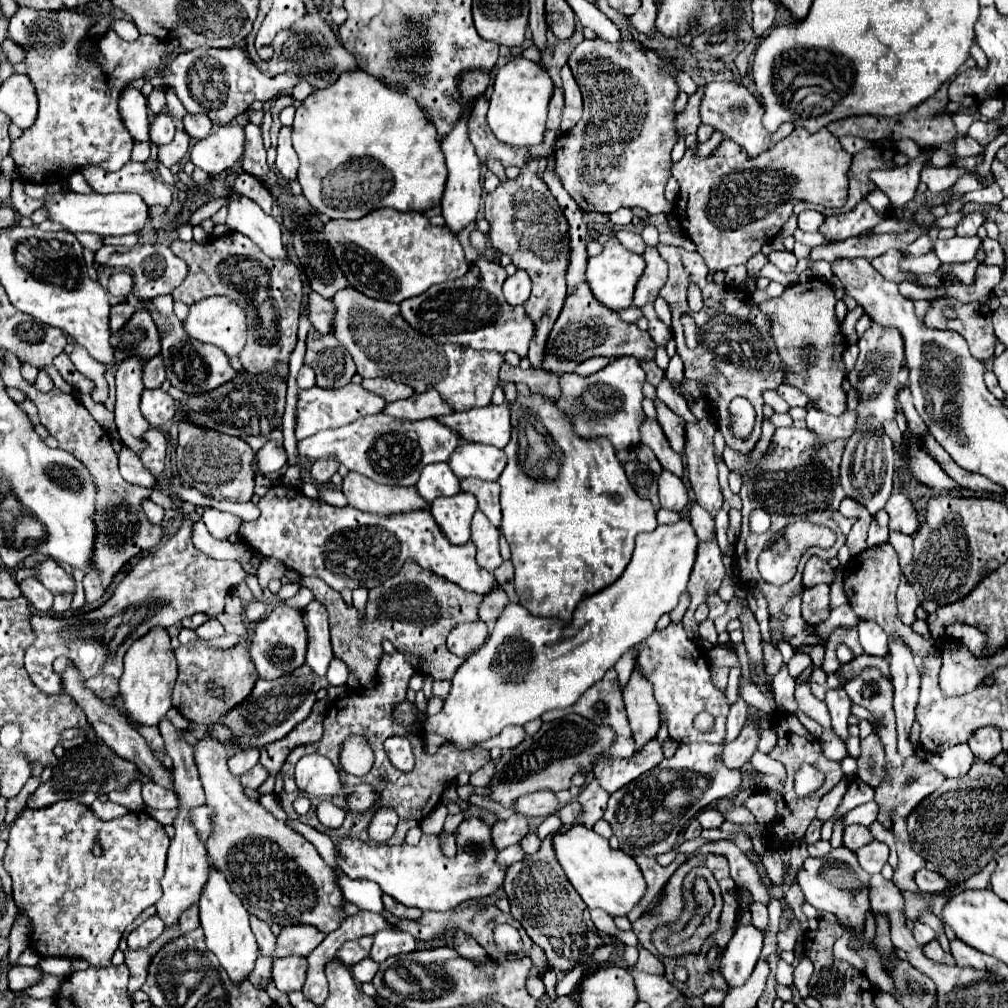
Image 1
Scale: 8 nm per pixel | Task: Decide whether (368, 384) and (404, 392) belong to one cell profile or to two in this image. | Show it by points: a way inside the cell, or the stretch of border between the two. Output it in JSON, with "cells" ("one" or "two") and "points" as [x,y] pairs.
{"cells":"one","points":[[386,392]]}

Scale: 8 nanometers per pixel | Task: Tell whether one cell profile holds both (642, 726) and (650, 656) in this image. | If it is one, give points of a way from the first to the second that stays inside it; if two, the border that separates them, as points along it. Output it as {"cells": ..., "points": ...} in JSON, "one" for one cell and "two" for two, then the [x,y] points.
{"cells":"two","points":[[636,666],[642,673],[642,676],[649,679],[653,684],[654,696],[660,705],[663,719]]}

